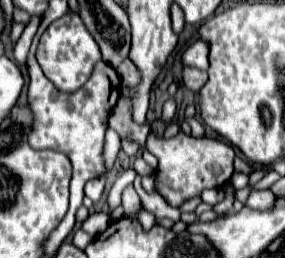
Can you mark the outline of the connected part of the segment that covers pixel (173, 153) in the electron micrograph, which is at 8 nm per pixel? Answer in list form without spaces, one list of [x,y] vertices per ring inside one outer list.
[[[179,132],[173,138],[147,138],[147,150],[157,156],[157,176],[155,176],[155,190],[167,200],[169,206],[179,208],[185,200],[199,196],[205,188],[221,188],[229,182],[233,174],[233,158],[235,152],[225,142],[215,138],[191,138],[185,132]]]

